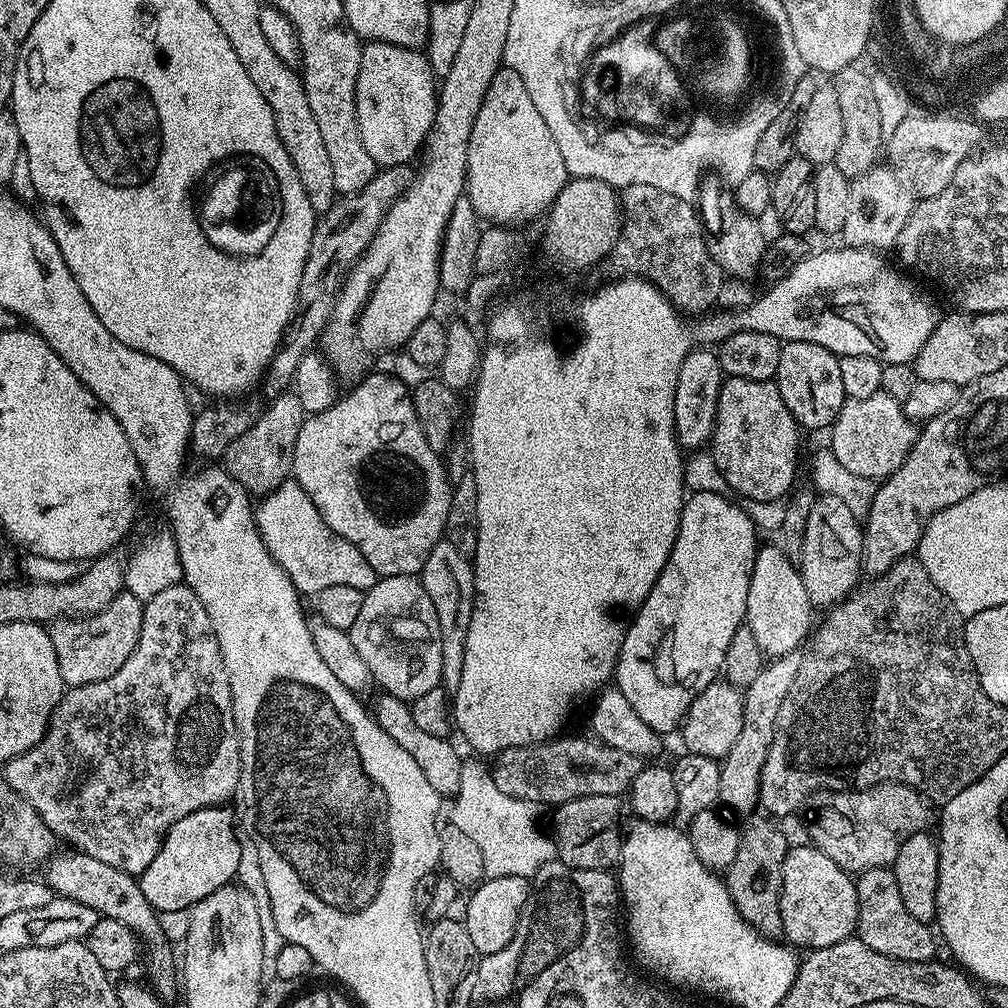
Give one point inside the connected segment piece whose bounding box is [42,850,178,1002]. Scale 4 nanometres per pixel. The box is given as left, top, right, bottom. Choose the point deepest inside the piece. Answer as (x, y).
(114, 895)

